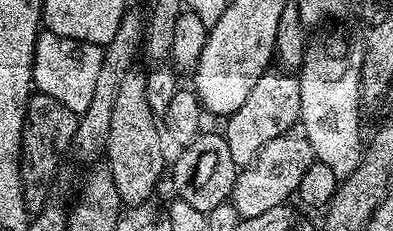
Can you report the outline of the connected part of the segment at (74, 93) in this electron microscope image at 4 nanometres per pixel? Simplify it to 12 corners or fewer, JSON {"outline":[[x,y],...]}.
{"outline":[[43,30],[31,78],[38,91],[89,110],[100,45]]}

